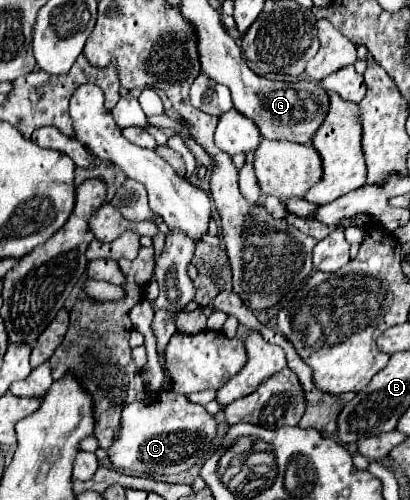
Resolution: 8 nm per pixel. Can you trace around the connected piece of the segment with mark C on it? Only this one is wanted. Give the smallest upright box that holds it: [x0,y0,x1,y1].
[107,389,217,475]

